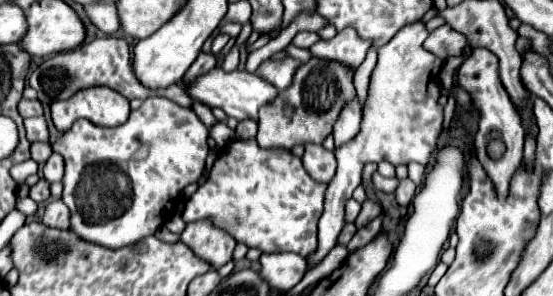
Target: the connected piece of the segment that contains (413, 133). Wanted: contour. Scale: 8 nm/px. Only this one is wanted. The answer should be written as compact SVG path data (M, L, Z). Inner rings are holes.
M421 20L411 26L403 26L387 46L379 48L379 60L371 76L369 96L363 110L359 134L345 146L335 150L337 156L337 174L327 186L325 210L319 218L319 242L315 254L311 254L309 268L317 266L329 250L337 244L337 238L345 226L345 202L351 198L353 190L361 184L361 172L367 163L389 162L393 166L419 162L427 166L437 150L437 136L443 130L443 108L437 104L439 86L437 76L443 62L423 48L425 38L429 36Z

